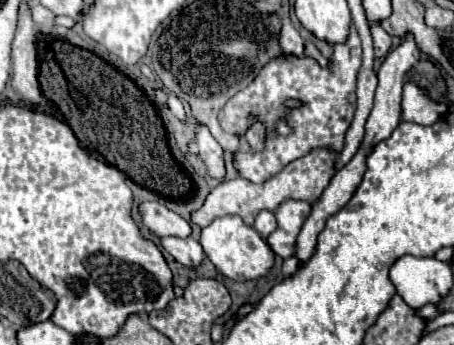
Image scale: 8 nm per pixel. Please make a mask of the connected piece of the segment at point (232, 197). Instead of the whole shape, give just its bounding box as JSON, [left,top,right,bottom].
[192,147,338,227]

